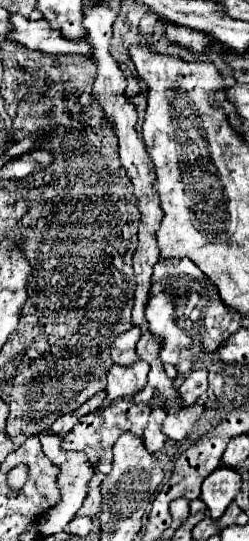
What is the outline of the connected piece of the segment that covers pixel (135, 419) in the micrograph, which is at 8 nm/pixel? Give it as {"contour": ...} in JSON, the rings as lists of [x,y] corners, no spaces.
{"contour":[[[116,399],[112,403],[108,403],[104,409],[98,409],[86,417],[80,417],[76,423],[76,427],[62,439],[62,449],[64,451],[82,451],[88,459],[88,465],[98,471],[98,473],[108,473],[112,469],[112,447],[116,443],[116,439],[130,431],[136,437],[142,437],[142,431],[148,423],[148,405],[144,403],[132,403],[132,401],[122,401]]]}

